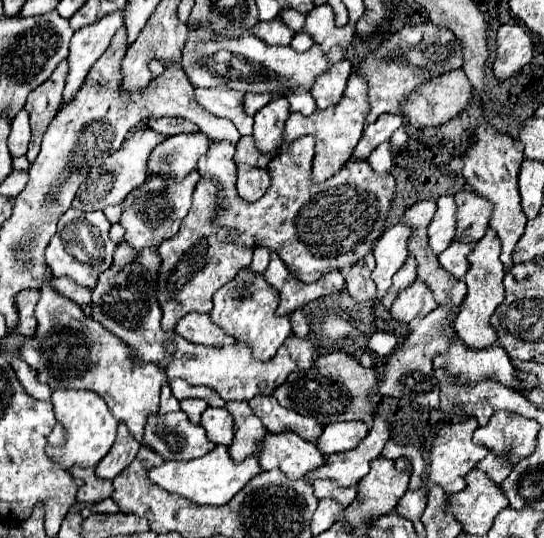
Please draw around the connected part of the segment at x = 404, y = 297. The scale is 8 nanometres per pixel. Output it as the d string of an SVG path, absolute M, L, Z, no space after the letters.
M416 279L412 283L412 287L404 289L396 297L396 301L390 309L390 315L392 315L392 319L396 319L400 323L410 323L418 317L426 317L434 309L436 309L434 297L430 295L428 287L420 279Z

